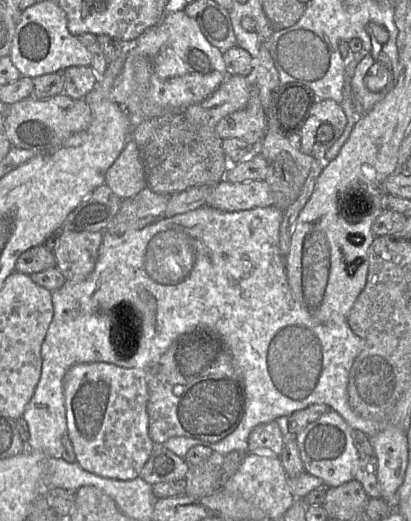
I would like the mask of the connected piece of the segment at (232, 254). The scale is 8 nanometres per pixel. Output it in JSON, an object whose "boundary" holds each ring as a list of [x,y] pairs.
{"boundary":[[[204,205],[204,206],[200,207],[200,208],[195,209],[195,210],[191,210],[191,211],[188,211],[188,212],[182,213],[182,214],[177,214],[177,215],[175,215],[173,217],[158,219],[155,222],[153,222],[153,223],[151,223],[151,224],[141,228],[141,229],[129,231],[129,232],[126,232],[126,233],[124,233],[122,235],[111,235],[111,234],[108,234],[108,233],[104,233],[103,234],[102,243],[101,243],[101,246],[99,248],[98,258],[97,258],[96,265],[95,265],[95,268],[94,268],[93,272],[85,280],[80,281],[80,282],[71,282],[71,281],[67,281],[66,280],[66,283],[61,288],[59,288],[59,289],[57,289],[55,291],[52,291],[53,318],[51,320],[51,323],[49,325],[48,330],[47,330],[47,334],[46,334],[45,339],[44,339],[44,341],[42,343],[42,346],[41,346],[41,357],[42,357],[41,376],[40,376],[39,382],[38,382],[38,384],[37,384],[37,386],[35,388],[33,396],[32,396],[31,400],[29,401],[29,403],[27,404],[27,406],[26,406],[24,412],[23,412],[23,415],[22,415],[22,417],[27,422],[27,425],[28,425],[28,428],[29,428],[29,439],[28,439],[28,441],[26,443],[27,449],[31,450],[31,451],[38,452],[38,453],[44,455],[47,458],[60,458],[61,457],[62,440],[63,440],[63,436],[66,435],[66,433],[67,433],[66,411],[65,411],[65,406],[64,406],[64,377],[65,377],[65,374],[67,373],[67,371],[73,365],[80,364],[80,363],[105,362],[105,363],[113,364],[113,365],[116,365],[116,366],[119,366],[119,367],[123,367],[123,368],[149,369],[160,359],[160,357],[168,350],[168,348],[171,346],[171,344],[180,335],[182,335],[184,333],[187,333],[187,332],[190,332],[190,331],[194,330],[197,327],[207,327],[207,328],[210,328],[222,340],[222,342],[224,343],[224,345],[226,346],[226,348],[230,352],[230,354],[232,356],[232,361],[233,361],[233,363],[235,365],[235,368],[239,372],[239,374],[240,374],[240,376],[241,376],[241,378],[243,380],[243,383],[244,383],[247,406],[246,406],[245,414],[244,414],[244,416],[243,416],[239,426],[235,429],[235,431],[233,431],[231,434],[226,436],[221,441],[218,441],[218,442],[208,442],[206,440],[201,440],[201,439],[196,439],[196,438],[190,438],[190,437],[185,437],[185,436],[177,436],[177,437],[171,437],[164,444],[162,444],[162,446],[164,446],[165,448],[171,450],[176,455],[178,455],[178,456],[180,456],[182,458],[185,458],[188,450],[191,447],[197,446],[197,445],[209,447],[214,452],[219,452],[221,455],[224,455],[224,456],[226,454],[228,454],[229,452],[234,451],[234,450],[239,450],[239,451],[242,451],[244,453],[248,453],[249,452],[248,438],[249,438],[249,435],[250,435],[251,431],[255,427],[257,427],[257,426],[259,426],[261,424],[265,424],[265,423],[274,421],[274,420],[276,420],[277,418],[279,418],[281,416],[290,416],[295,411],[304,409],[304,408],[306,408],[308,406],[315,405],[315,404],[325,404],[325,405],[328,405],[333,411],[339,413],[343,417],[343,419],[353,429],[360,430],[360,431],[362,431],[363,433],[365,433],[369,437],[376,435],[378,432],[382,431],[383,429],[385,429],[387,427],[395,427],[395,426],[388,426],[388,422],[376,422],[376,421],[373,421],[373,420],[364,419],[364,418],[360,417],[359,415],[357,415],[354,412],[354,410],[351,408],[351,406],[349,405],[349,402],[348,402],[348,393],[347,393],[349,373],[350,373],[351,367],[352,367],[352,365],[353,365],[353,363],[355,361],[355,358],[359,355],[359,353],[362,351],[362,349],[364,347],[364,342],[363,342],[363,340],[359,336],[357,336],[352,331],[352,329],[347,324],[347,322],[326,322],[326,323],[322,323],[322,322],[317,321],[316,319],[314,319],[311,316],[311,314],[308,312],[308,310],[305,307],[303,307],[295,299],[295,297],[293,296],[292,291],[291,291],[290,286],[289,286],[287,274],[286,274],[286,262],[285,262],[285,258],[282,256],[281,251],[280,251],[280,226],[281,226],[281,223],[283,221],[283,218],[284,218],[284,212],[281,211],[279,208],[277,208],[275,206],[256,207],[254,209],[237,211],[237,212],[226,212],[226,211],[221,211],[221,210],[215,209],[213,207]]]}

